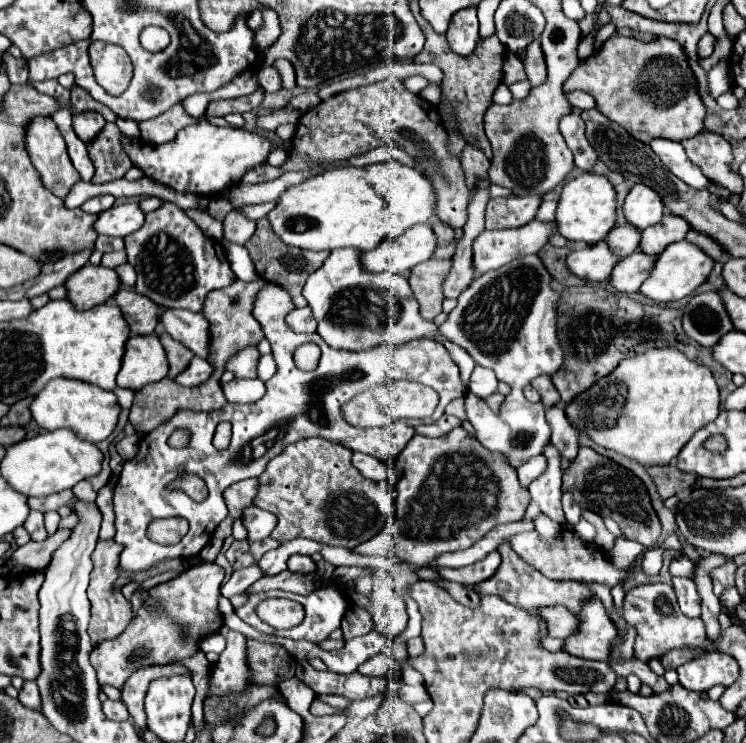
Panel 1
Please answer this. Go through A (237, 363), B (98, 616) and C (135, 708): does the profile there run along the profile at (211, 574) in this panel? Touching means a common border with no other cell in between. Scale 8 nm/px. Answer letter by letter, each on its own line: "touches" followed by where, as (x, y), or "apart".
A: apart
B: touches (115, 636)
C: touches (132, 673)

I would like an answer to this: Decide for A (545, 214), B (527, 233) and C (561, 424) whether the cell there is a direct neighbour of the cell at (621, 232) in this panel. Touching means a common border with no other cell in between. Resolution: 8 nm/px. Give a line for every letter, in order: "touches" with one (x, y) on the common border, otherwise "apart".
A: apart
B: apart
C: apart

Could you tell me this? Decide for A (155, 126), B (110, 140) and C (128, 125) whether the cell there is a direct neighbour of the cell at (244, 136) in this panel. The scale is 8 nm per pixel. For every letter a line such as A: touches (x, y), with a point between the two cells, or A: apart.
A: touches (174, 135)
B: touches (123, 150)
C: touches (129, 135)

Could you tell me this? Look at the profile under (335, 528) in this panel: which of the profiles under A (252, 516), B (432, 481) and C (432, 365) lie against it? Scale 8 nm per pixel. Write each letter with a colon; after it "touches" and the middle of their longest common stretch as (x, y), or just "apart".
A: touches (270, 512)
B: touches (370, 538)
C: touches (305, 438)

